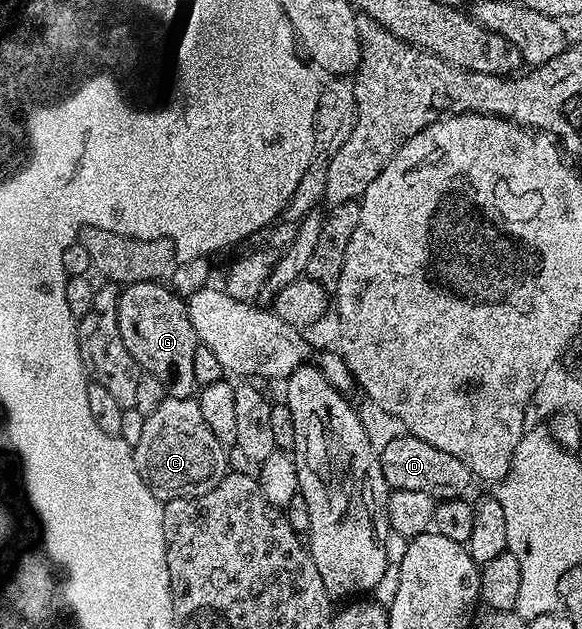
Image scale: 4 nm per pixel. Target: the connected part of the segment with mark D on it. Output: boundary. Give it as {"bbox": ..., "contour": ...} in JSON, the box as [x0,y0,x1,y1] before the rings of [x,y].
{"bbox":[378,435,473,502],"contour":[[[404,435],[393,439],[393,443],[385,443],[383,449],[378,450],[381,475],[385,479],[388,490],[400,489],[401,491],[425,491],[425,495],[434,497],[436,502],[454,501],[462,498],[463,493],[473,484],[469,467],[461,463],[461,459],[448,455],[425,439],[417,439]]]}

